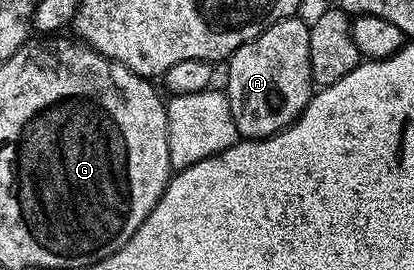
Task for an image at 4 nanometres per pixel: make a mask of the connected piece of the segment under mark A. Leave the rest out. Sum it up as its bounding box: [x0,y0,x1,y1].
[227,16,314,139]

